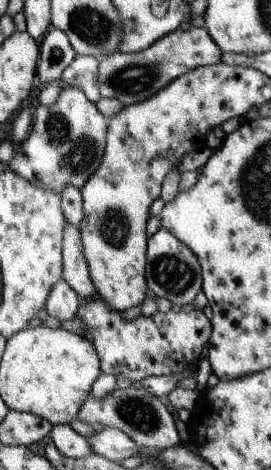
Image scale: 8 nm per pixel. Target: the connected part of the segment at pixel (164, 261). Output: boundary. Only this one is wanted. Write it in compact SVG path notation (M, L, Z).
M160 227L147 238L145 255L144 276L147 290L154 297L169 300L174 309L190 304L201 290L201 268L192 251L173 234L170 234L169 230Z

